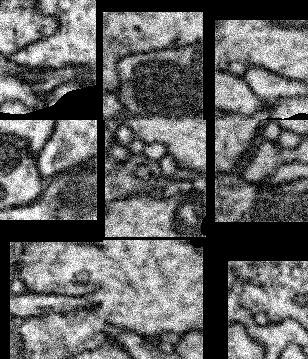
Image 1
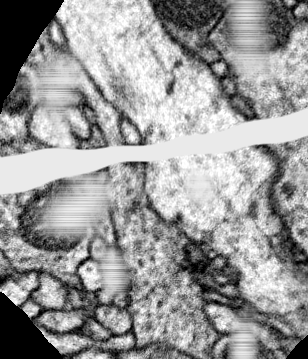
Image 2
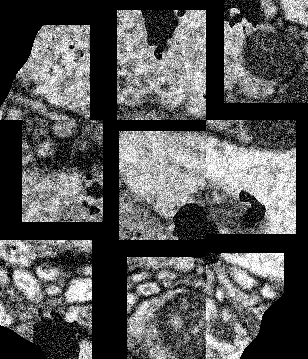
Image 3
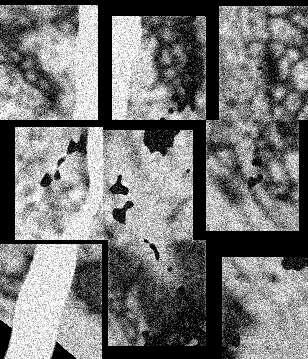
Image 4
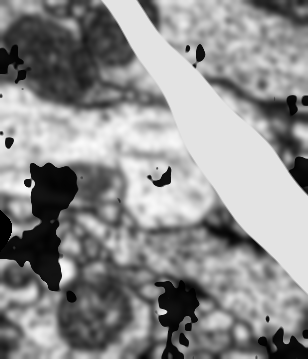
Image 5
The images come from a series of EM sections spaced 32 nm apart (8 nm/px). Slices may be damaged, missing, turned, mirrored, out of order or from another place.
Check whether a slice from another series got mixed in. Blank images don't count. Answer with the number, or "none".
1

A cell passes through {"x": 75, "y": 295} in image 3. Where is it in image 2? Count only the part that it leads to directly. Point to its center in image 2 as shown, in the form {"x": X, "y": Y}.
{"x": 89, "y": 273}

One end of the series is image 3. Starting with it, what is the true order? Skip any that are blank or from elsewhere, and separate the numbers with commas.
3, 5, 4, 2

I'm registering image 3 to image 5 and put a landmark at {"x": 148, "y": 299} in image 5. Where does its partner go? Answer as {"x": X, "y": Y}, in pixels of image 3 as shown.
{"x": 145, "y": 296}

